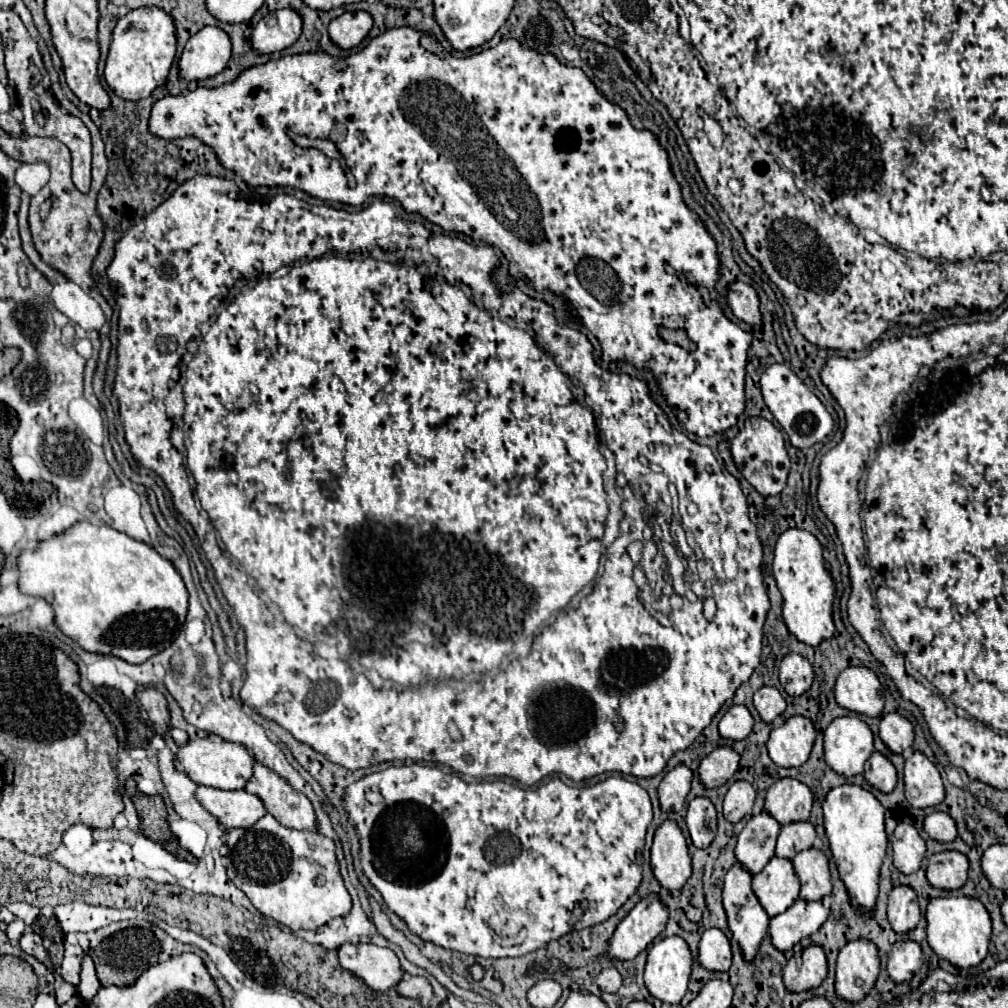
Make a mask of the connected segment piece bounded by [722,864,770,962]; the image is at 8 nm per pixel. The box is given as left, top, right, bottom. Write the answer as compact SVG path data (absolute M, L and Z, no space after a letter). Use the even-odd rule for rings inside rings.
M734 864L732 870L728 870L728 874L726 874L724 892L722 892L724 910L728 916L728 928L732 932L732 938L738 942L744 960L748 960L748 962L752 962L756 958L756 952L760 950L760 944L768 932L768 920L770 920L768 914L764 912L764 908L760 906L760 902L756 900L750 882L752 882L752 876L740 864Z

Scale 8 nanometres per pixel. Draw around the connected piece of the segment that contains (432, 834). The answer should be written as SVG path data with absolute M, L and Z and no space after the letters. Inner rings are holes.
M390 766L386 770L362 776L356 784L350 784L344 790L344 810L346 818L356 826L360 838L360 866L370 884L382 894L384 904L390 912L398 914L404 924L424 942L432 942L442 948L450 948L462 954L482 956L482 958L506 958L522 956L534 952L572 930L596 926L608 920L616 910L636 892L642 880L642 866L638 864L638 854L644 850L644 836L648 824L652 822L652 804L648 792L636 782L624 778L606 778L588 788L566 786L560 778L552 778L538 788L518 788L514 784L496 780L496 782L474 782L468 784L454 774L444 774L436 766Z

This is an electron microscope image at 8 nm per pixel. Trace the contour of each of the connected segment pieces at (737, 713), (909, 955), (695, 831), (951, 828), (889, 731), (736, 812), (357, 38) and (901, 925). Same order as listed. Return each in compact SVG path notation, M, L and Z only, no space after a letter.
M732 706L720 720L720 736L726 740L744 740L752 732L752 716L746 706Z
M896 942L892 944L892 952L888 954L888 976L892 982L902 984L912 980L912 976L920 970L922 966L922 948L912 942Z
M694 798L688 806L686 826L696 848L708 848L716 836L716 810L708 798Z
M932 812L924 820L924 832L938 842L952 842L956 838L956 824L946 812Z
M884 714L880 722L880 738L890 752L902 754L914 742L914 728L900 714Z
M738 780L734 782L724 798L724 818L728 822L740 822L746 814L752 812L756 800L756 792L750 782Z
M358 10L358 12L344 12L342 16L334 18L328 26L328 34L338 48L350 50L368 36L370 28L372 28L370 14Z
M896 886L888 898L888 920L896 934L914 930L920 922L918 896L910 886Z

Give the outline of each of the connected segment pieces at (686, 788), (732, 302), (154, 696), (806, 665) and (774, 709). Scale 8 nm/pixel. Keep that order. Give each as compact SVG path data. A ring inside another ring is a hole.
M680 764L672 772L664 776L664 780L658 786L658 800L662 812L680 812L686 796L690 792L690 782L692 782L692 772Z
M732 282L726 292L726 304L736 318L748 324L760 324L760 300L752 286L744 282Z
M146 688L138 694L138 700L142 702L142 706L146 708L150 722L156 726L156 732L162 736L168 730L168 706L166 706L166 698L154 690L154 688Z
M792 652L782 660L778 678L780 678L782 688L790 696L802 696L814 680L814 670L812 670L812 664L806 658Z
M764 686L754 694L754 706L766 724L776 722L780 714L786 710L786 702L782 694L772 686Z

